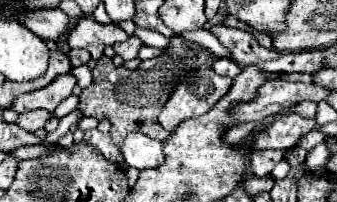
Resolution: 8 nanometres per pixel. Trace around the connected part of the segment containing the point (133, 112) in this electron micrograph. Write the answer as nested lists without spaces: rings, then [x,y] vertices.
[[[172,36],[170,44],[164,48],[164,52],[152,60],[144,60],[136,70],[126,70],[122,66],[114,66],[108,56],[102,56],[94,70],[92,70],[92,84],[82,90],[78,110],[84,112],[84,116],[94,116],[96,120],[108,120],[112,124],[110,136],[116,146],[122,146],[122,138],[130,132],[142,132],[150,138],[164,140],[170,136],[168,130],[164,130],[158,124],[158,114],[162,106],[168,102],[170,94],[174,92],[176,82],[180,82],[190,70],[196,70],[200,66],[212,66],[218,60],[216,54],[200,46],[198,42],[190,42],[182,36]]]

